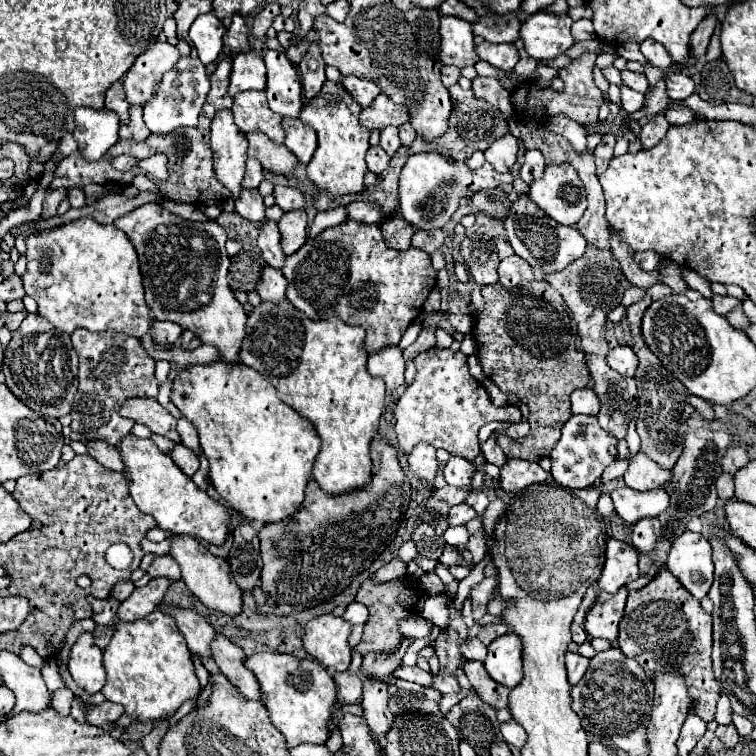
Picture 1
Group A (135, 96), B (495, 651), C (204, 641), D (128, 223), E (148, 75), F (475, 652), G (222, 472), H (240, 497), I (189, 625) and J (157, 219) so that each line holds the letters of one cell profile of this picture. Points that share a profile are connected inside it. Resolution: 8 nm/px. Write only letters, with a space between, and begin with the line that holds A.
A E
B
C I
D J
F
G H

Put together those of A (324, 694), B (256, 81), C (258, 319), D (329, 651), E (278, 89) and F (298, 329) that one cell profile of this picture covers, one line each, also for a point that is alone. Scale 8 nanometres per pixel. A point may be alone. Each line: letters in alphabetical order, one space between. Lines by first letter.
A
B
C F
D
E

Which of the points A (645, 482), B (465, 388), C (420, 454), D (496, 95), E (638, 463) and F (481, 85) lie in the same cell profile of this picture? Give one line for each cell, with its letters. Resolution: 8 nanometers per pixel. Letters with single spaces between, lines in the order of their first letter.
A E
B
C
D F

